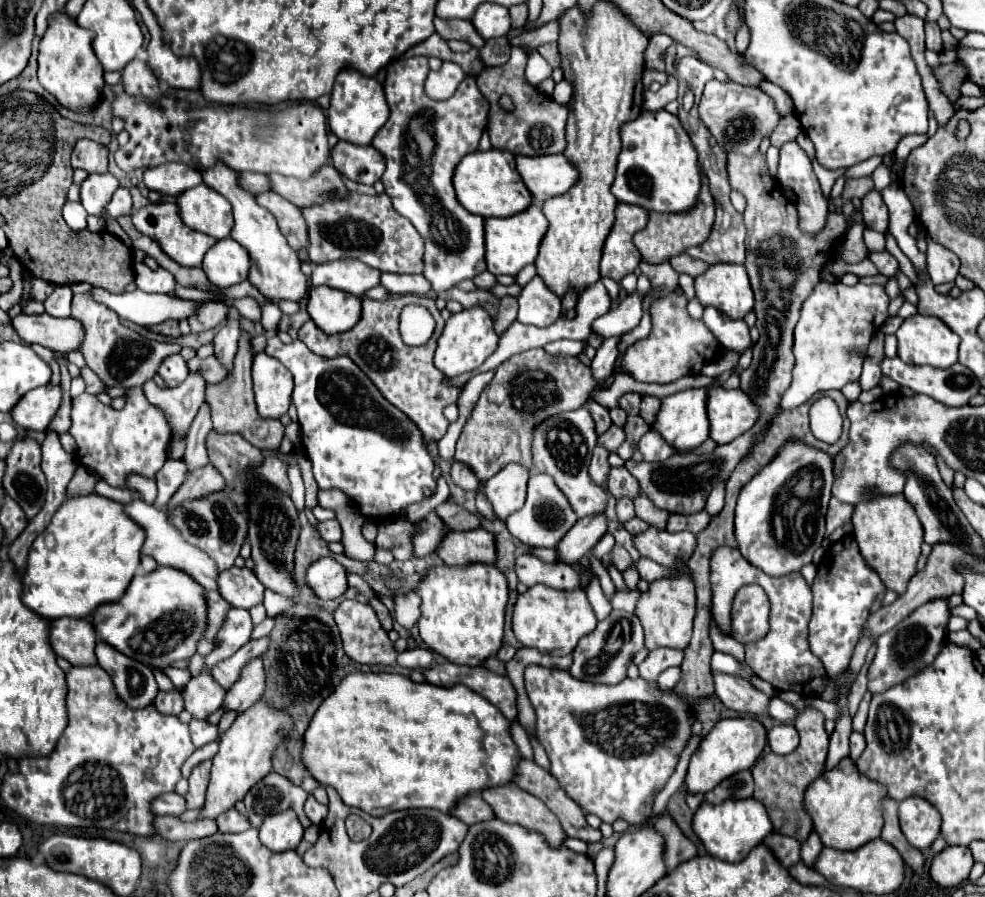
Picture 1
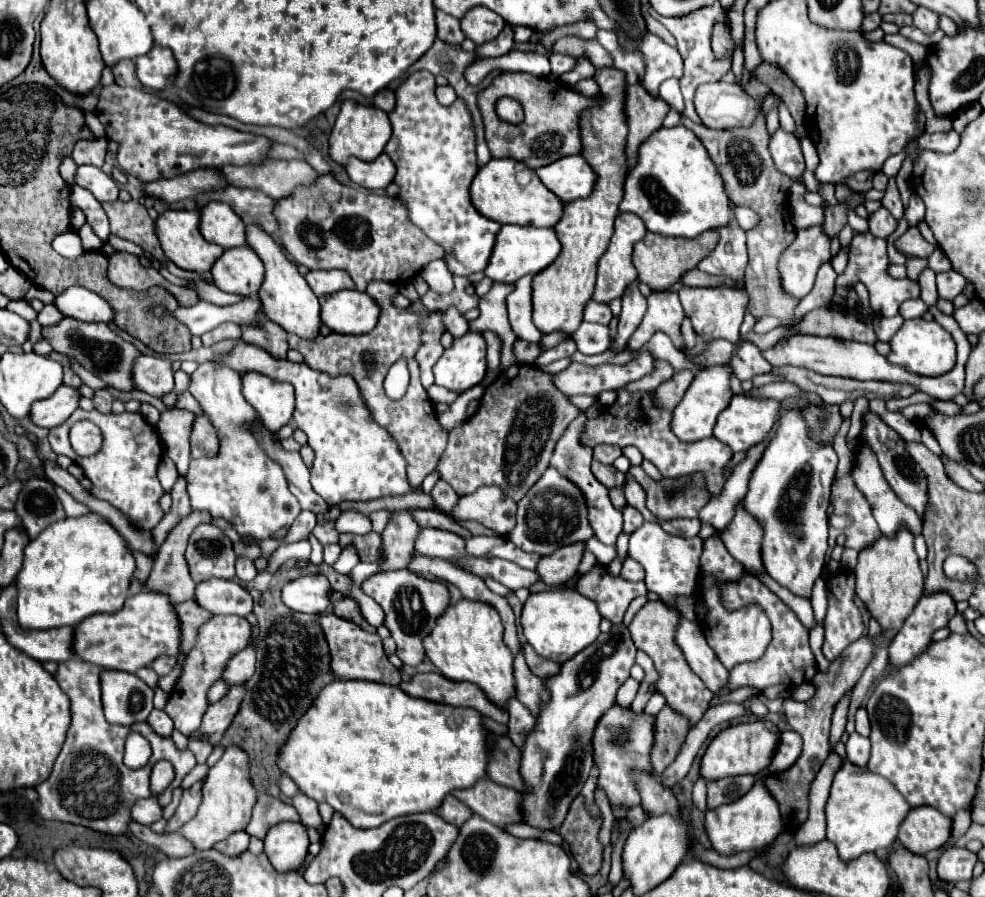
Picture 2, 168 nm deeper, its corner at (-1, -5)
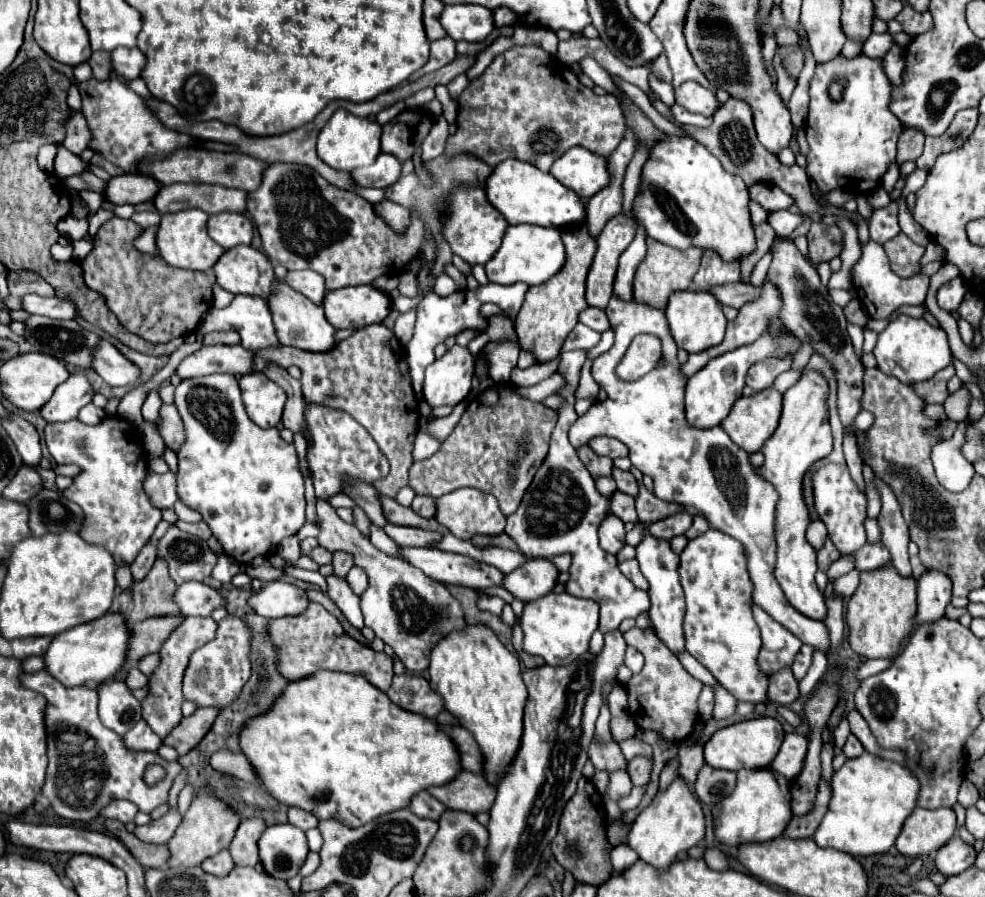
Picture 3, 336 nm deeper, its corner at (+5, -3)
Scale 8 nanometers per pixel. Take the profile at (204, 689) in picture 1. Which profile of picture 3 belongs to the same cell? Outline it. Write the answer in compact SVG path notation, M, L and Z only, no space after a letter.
M185 617L181 625L173 629L173 633L167 637L163 647L159 649L161 663L159 667L149 675L149 695L141 701L143 719L147 725L157 733L161 739L169 735L181 721L181 677L185 673L185 665L189 663L189 657L195 649L205 645L213 639L213 633L217 631L217 623L211 617Z

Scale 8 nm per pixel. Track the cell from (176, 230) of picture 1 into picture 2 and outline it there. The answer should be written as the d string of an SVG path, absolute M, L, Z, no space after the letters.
M165 211L155 219L155 233L157 239L161 243L163 253L167 255L167 259L171 259L177 267L187 269L187 271L199 271L205 273L211 269L211 265L215 263L215 259L225 251L219 245L207 243L201 233L199 233L199 211Z

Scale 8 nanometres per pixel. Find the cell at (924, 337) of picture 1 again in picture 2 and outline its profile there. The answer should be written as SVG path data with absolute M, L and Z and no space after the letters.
M921 317L909 319L903 323L903 327L893 335L893 339L889 343L891 343L891 353L887 355L887 359L895 365L905 367L911 373L935 377L935 375L943 375L955 367L955 359L957 359L955 339L951 337L949 331L945 331L935 321L925 321Z

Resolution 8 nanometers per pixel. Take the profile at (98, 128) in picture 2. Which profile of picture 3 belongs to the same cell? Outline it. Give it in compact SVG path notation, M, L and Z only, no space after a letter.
M72 84L70 89L68 90L67 104L71 109L81 111L82 108L81 102L82 99L79 93L79 89L76 85Z

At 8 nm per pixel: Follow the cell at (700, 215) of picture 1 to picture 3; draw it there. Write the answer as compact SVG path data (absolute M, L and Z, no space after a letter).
M649 237L647 257L637 267L637 273L635 273L635 279L633 279L633 301L655 307L655 309L665 309L667 299L669 299L671 293L691 289L691 281L693 281L693 275L699 269L701 255L703 255L701 249L679 251L679 249L673 249L669 245L659 243L659 241L653 241Z

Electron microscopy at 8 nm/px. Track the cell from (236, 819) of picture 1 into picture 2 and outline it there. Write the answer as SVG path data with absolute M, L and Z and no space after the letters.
M235 831L225 841L215 843L215 849L223 851L227 855L239 855L247 847L249 847L249 835L247 835L247 831Z

